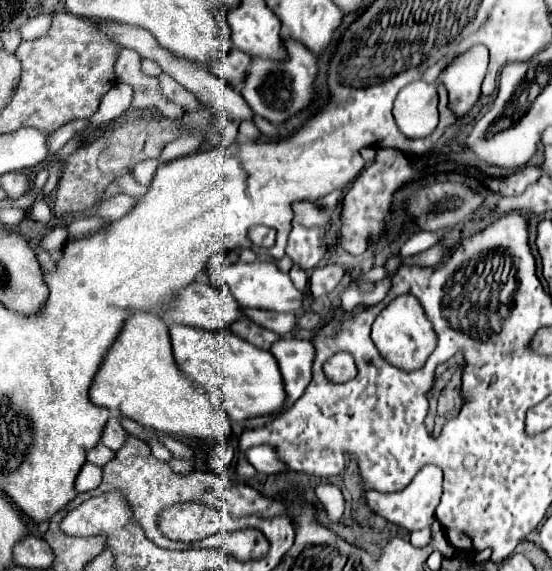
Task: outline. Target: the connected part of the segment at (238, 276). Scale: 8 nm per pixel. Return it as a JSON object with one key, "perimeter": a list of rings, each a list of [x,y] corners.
{"perimeter":[[[237,262],[237,264],[225,264],[219,270],[205,270],[207,278],[215,282],[215,286],[221,286],[221,282],[227,282],[235,300],[243,308],[259,308],[259,310],[273,310],[273,312],[297,312],[303,306],[303,292],[297,290],[289,278],[289,274],[283,274],[273,262]]]}

